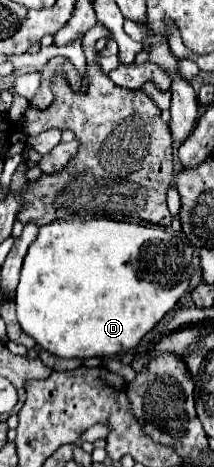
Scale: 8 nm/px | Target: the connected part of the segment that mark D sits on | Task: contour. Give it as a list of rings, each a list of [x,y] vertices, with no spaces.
[[[92,219],[92,221],[54,221],[48,225],[40,227],[40,233],[36,241],[30,245],[22,273],[20,273],[20,283],[16,289],[16,311],[18,311],[18,323],[20,327],[36,339],[38,345],[42,345],[46,351],[64,357],[64,359],[88,359],[88,357],[114,357],[114,355],[124,355],[128,351],[134,351],[140,341],[150,333],[162,319],[168,315],[178,299],[190,289],[190,277],[194,269],[198,267],[198,251],[190,241],[184,237],[174,237],[172,227],[146,227],[142,223],[128,223],[128,221],[112,221],[112,219]]]

